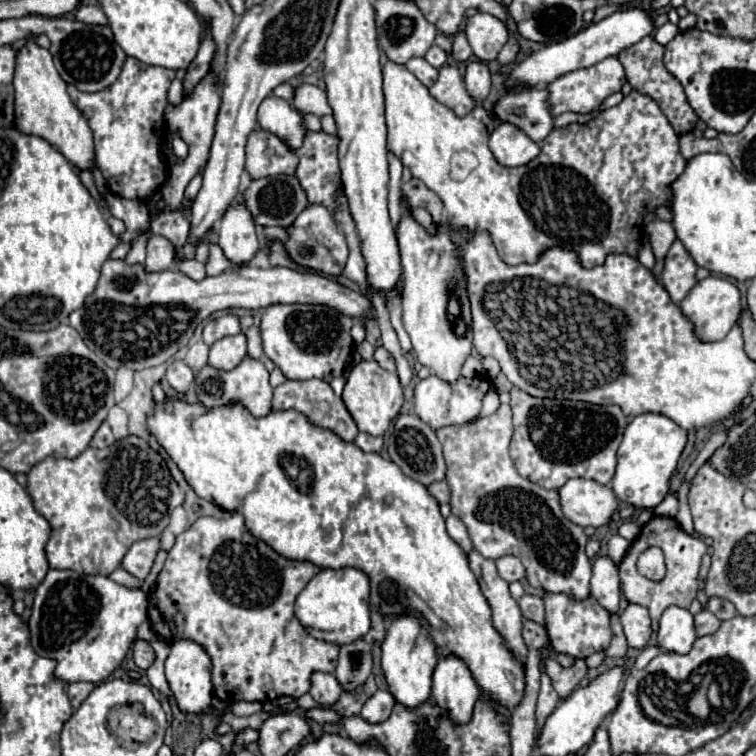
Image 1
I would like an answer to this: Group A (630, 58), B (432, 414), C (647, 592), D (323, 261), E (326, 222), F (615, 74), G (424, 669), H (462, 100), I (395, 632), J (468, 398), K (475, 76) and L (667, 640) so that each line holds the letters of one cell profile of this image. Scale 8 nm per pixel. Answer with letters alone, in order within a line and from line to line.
A
B J
C
D E
F
G I
H
K
L

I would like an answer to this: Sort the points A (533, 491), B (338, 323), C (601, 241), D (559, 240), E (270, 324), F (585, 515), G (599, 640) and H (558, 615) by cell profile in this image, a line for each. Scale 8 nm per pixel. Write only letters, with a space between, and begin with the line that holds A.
A
B E
C D
F
G H

